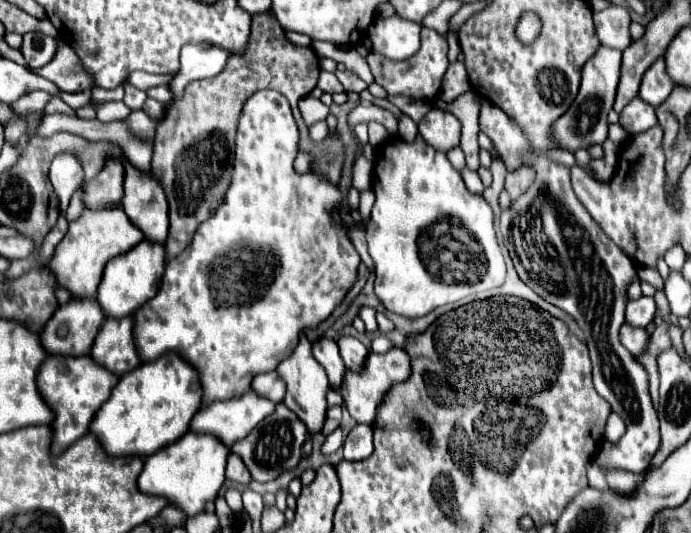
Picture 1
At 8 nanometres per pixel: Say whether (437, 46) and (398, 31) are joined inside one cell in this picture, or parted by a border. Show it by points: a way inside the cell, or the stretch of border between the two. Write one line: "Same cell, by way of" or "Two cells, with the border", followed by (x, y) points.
Two cells, with the border (371, 50), (387, 57), (389, 60), (401, 61), (409, 59), (420, 50), (421, 30), (423, 27)

